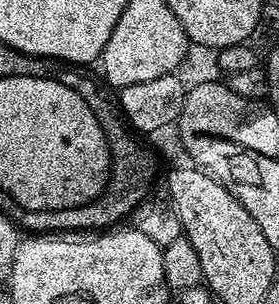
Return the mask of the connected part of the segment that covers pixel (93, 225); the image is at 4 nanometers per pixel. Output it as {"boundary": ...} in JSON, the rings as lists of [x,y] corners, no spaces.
{"boundary":[[[93,103],[97,107],[95,117],[101,123],[109,123],[109,132],[105,139],[109,143],[111,156],[111,178],[107,186],[96,199],[84,203],[82,207],[68,207],[55,211],[28,211],[25,219],[20,219],[16,226],[25,233],[104,233],[116,228],[120,219],[128,220],[135,208],[150,194],[149,182],[153,175],[145,168],[145,151],[133,144],[134,136],[127,130],[125,116],[118,104]]]}

